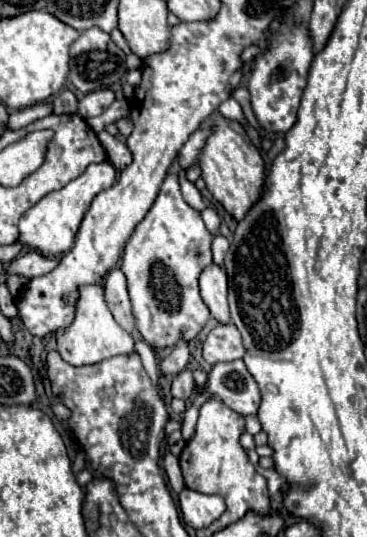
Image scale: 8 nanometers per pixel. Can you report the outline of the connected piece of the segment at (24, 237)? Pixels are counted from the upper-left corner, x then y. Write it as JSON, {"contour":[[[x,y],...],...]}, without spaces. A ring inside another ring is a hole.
{"contour":[[[109,161],[93,163],[89,165],[77,179],[67,183],[63,189],[49,193],[43,197],[37,205],[27,209],[19,221],[19,243],[25,247],[39,251],[45,257],[59,257],[67,253],[73,245],[73,237],[77,235],[77,229],[83,221],[83,215],[87,213],[93,197],[105,189],[109,189],[115,183],[115,167]]]}

